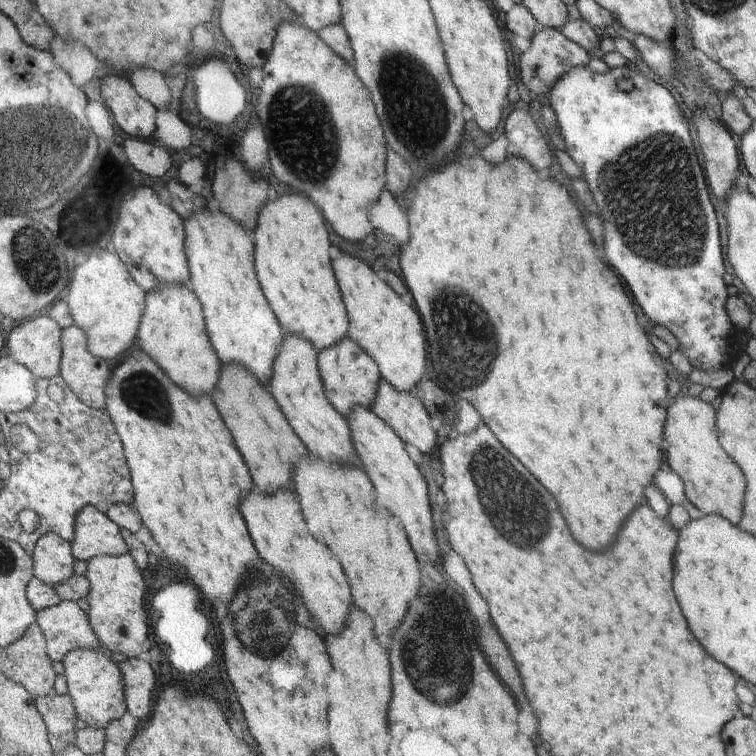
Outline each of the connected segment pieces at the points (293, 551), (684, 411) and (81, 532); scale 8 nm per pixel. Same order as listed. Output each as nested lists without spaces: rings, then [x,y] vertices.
[[[288,488],[276,492],[274,496],[250,492],[250,496],[246,494],[242,498],[240,512],[248,524],[250,536],[254,540],[254,546],[258,548],[260,558],[292,580],[292,584],[304,598],[308,612],[316,620],[322,620],[322,624],[326,624],[326,632],[340,632],[346,624],[352,604],[350,586],[338,558],[324,544],[318,544],[314,536],[306,530],[296,494]]]
[[[690,396],[676,400],[676,404],[670,406],[670,420],[666,420],[666,460],[683,480],[686,498],[702,514],[720,515],[737,525],[744,516],[747,480],[737,461],[722,448],[717,437],[716,418],[716,404]]]
[[[88,505],[77,518],[77,535],[73,542],[74,556],[80,560],[90,562],[91,559],[100,555],[125,555],[129,548],[121,535],[121,527],[114,524],[97,506]]]

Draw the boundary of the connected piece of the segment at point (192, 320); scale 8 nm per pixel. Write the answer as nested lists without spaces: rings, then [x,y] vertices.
[[[165,284],[148,294],[144,314],[141,316],[141,330],[138,331],[138,348],[146,351],[154,362],[165,370],[170,380],[190,395],[211,394],[213,388],[220,382],[222,362],[212,346],[204,322],[204,309],[201,301],[188,285]]]

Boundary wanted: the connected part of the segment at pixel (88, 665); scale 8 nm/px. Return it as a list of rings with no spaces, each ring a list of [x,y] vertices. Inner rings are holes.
[[[88,649],[75,650],[69,652],[62,663],[69,684],[69,695],[73,698],[78,719],[92,728],[105,729],[114,718],[118,720],[126,714],[121,672],[118,672],[119,668],[116,668],[101,650],[99,653]]]

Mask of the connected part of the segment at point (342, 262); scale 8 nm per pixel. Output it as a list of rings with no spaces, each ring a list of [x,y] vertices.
[[[336,252],[334,274],[342,284],[342,300],[349,310],[350,338],[354,339],[380,366],[381,378],[398,392],[410,391],[420,383],[426,362],[426,340],[420,316],[412,306],[404,306],[402,298],[374,270],[344,252]]]

